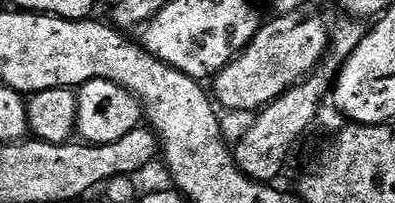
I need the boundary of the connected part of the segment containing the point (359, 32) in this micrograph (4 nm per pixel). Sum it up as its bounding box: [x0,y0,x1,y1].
[232,18,367,182]

